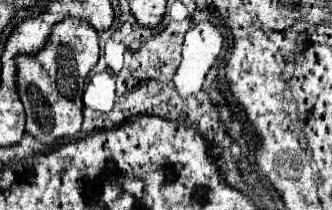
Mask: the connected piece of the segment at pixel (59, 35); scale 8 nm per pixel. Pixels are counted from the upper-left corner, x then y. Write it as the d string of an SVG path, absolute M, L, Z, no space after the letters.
M67 18L55 24L47 46L35 56L17 58L19 96L27 112L27 132L41 144L53 144L71 138L83 122L83 88L85 78L99 60L97 32L79 18Z

